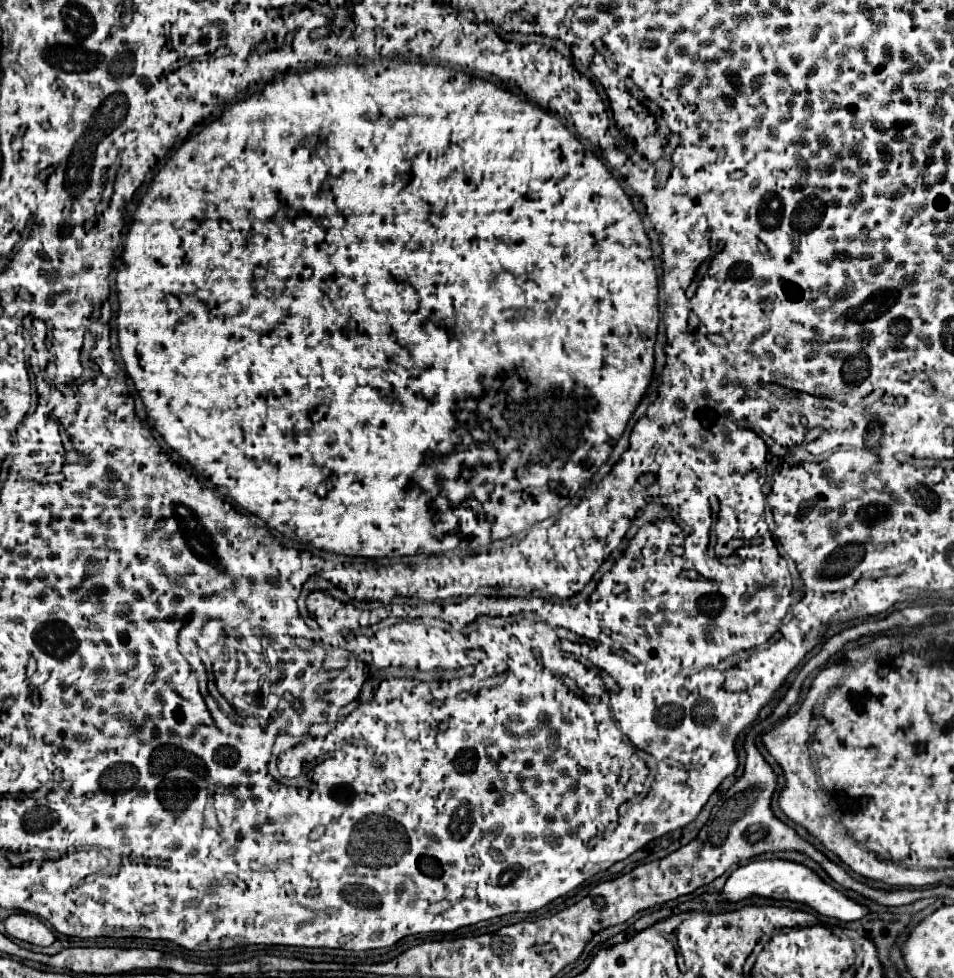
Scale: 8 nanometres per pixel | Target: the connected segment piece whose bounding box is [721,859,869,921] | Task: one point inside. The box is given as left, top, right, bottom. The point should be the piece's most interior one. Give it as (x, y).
(773, 878)

